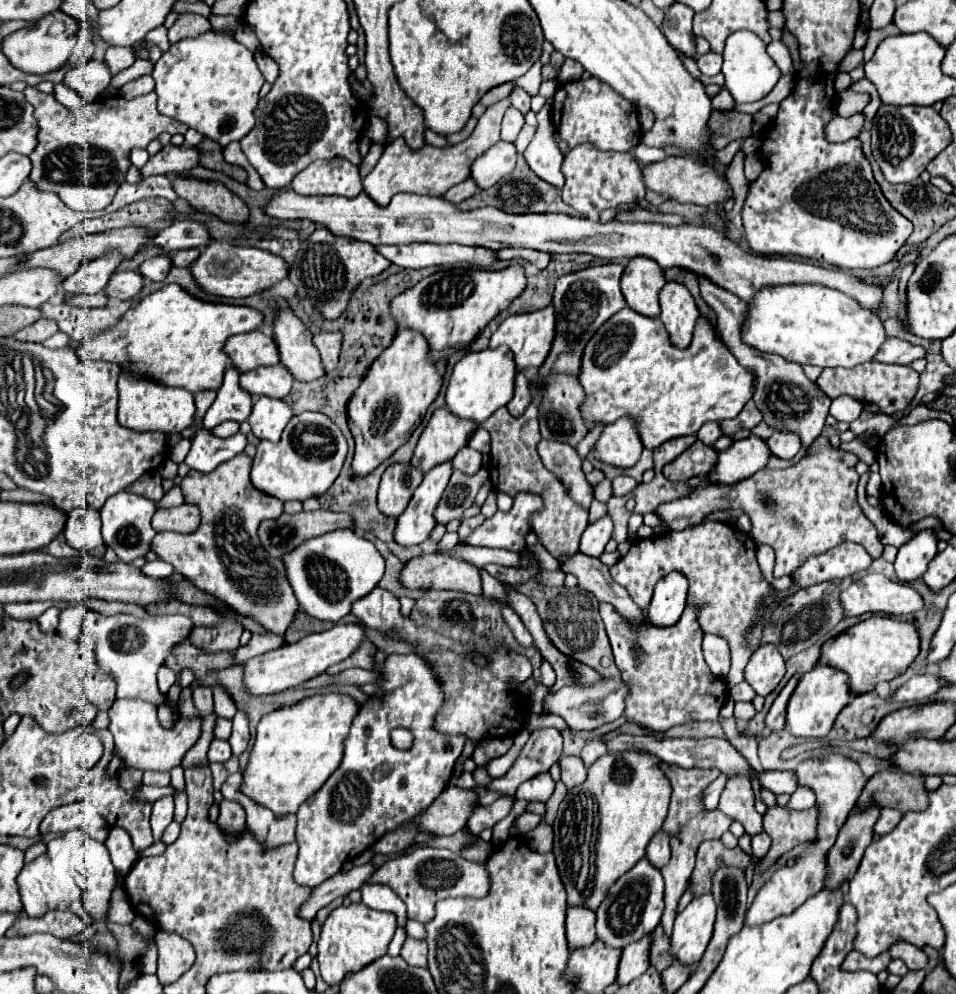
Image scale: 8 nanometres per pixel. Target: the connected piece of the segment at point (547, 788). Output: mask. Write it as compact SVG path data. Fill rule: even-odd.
M541 773L541 775L535 775L531 779L527 779L525 783L519 785L515 797L517 799L527 799L527 801L547 801L551 797L555 789L555 781L551 779L549 773Z

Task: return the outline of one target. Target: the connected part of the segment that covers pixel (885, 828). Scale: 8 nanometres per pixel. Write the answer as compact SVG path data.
M881 809L881 815L879 815L879 819L877 819L875 827L873 827L875 835L885 835L885 833L893 831L901 817L903 815L899 811L895 811L895 809Z

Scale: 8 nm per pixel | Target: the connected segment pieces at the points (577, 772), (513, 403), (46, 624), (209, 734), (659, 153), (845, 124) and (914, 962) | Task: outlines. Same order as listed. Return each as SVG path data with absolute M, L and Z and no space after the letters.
M561 755L559 765L561 765L561 781L565 783L567 789L573 789L575 785L581 785L587 779L587 767L579 757Z
M519 373L515 377L515 395L507 403L507 409L509 409L511 415L519 417L519 415L525 413L529 403L531 403L531 383L529 383L529 379L523 373Z
M49 607L37 621L39 621L39 627L43 633L55 633L57 631L57 625L59 625L59 615L61 615L61 609L59 607Z
M211 713L209 717L203 719L201 737L199 737L199 741L185 753L185 757L183 757L183 761L181 761L181 767L183 767L183 769L209 765L207 749L209 749L209 743L211 743L211 739L213 739L213 727L215 727L215 713Z
M639 143L639 145L633 149L633 153L635 153L637 161L641 161L643 165L655 163L655 161L661 161L661 159L667 157L667 153L665 153L663 149L653 149L653 147L647 147L647 145L643 145L643 143Z
M863 113L851 115L851 117L839 117L837 115L827 125L827 139L837 143L837 141L849 141L851 137L859 137L859 133L863 131L863 123L865 123Z
M899 941L899 943L891 945L889 953L891 953L891 957L903 959L903 961L909 965L911 971L923 969L923 967L927 967L927 963L929 963L929 955L927 955L923 949L915 947L915 945L911 945L911 943L905 943L905 941Z

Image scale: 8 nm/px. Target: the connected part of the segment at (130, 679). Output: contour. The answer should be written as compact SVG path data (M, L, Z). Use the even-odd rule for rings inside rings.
M135 615L101 617L101 631L95 647L95 657L97 665L113 675L117 683L117 697L145 699L155 705L165 703L165 697L157 687L157 669L167 659L169 649L191 633L191 627L193 621L183 615L149 619L139 619Z

